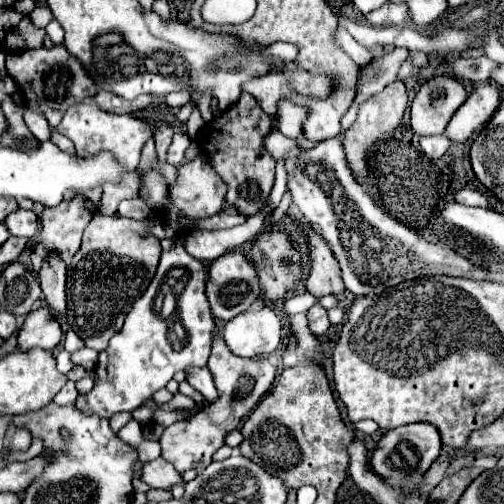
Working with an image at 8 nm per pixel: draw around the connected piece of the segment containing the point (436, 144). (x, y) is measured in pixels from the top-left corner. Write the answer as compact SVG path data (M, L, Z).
M440 134L440 136L424 136L424 138L420 138L420 146L422 146L422 150L424 150L424 154L428 158L440 158L448 150L450 140L444 134Z

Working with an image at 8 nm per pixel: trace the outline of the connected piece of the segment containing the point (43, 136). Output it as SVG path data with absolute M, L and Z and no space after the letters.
M26 108L24 112L24 122L28 126L28 130L38 138L38 140L50 140L50 126L44 118L42 112L32 112L30 108Z

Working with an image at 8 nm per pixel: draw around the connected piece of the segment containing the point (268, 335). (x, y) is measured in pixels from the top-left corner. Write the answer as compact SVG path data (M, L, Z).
M268 306L242 312L222 328L222 338L230 352L242 358L274 352L280 344L280 334L282 322Z

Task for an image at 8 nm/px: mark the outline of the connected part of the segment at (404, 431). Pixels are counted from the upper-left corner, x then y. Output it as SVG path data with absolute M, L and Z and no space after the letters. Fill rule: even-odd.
M426 422L406 424L406 426L386 432L376 444L376 448L370 450L370 468L388 486L392 486L400 494L400 498L404 498L404 496L410 496L422 484L426 470L438 458L440 448L442 448L440 434L432 424L426 424ZM406 476L410 476L412 480L404 480Z

